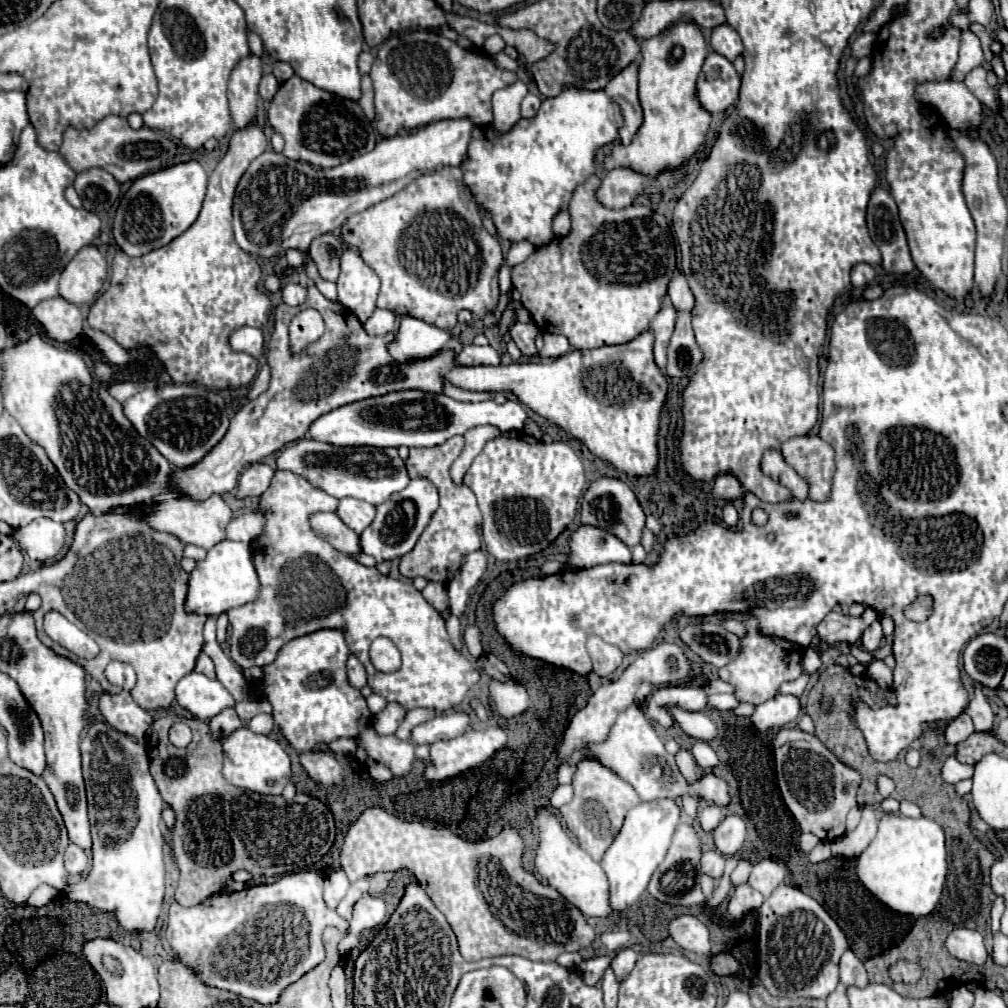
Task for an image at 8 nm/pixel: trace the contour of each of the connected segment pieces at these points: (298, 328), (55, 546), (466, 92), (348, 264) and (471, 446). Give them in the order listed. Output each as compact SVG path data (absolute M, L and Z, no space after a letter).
M302 310L290 322L290 352L300 354L324 334L324 320L316 310Z
M36 518L28 526L14 530L14 538L32 560L46 562L58 554L64 542L64 526L50 518Z
M430 30L390 36L378 48L378 60L370 76L376 94L376 128L382 136L458 118L470 118L478 126L486 126L492 122L492 92L518 80L514 72L498 68L486 52L474 48L464 50Z
M344 252L340 258L338 276L338 302L352 310L352 314L366 322L374 308L380 290L380 280L372 268L364 264L358 252Z
M476 426L476 428L472 428L472 430L468 430L468 432L464 434L466 446L464 446L460 458L452 464L452 470L450 470L454 482L462 482L462 476L464 476L466 468L468 468L468 466L472 464L472 460L482 452L482 448L486 446L486 442L494 440L498 434L500 434L500 430L496 430L494 426Z

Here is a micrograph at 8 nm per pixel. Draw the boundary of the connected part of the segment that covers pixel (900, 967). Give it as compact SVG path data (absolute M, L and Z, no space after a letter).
M898 960L888 968L888 974L894 982L902 984L916 984L922 978L922 966L918 962L908 962L908 960Z

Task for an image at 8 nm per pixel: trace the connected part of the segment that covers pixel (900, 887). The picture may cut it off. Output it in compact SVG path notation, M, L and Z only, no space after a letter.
M884 814L878 834L856 860L860 882L886 906L900 914L928 916L942 894L946 880L946 846L944 830L930 818L906 818Z

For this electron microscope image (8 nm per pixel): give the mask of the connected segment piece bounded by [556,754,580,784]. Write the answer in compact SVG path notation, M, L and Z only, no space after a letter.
M574 754L574 756L570 758L570 764L562 764L562 766L558 768L558 772L556 772L558 784L570 784L570 782L572 782L572 774L574 774L574 766L576 766L578 758L580 758L580 754Z

